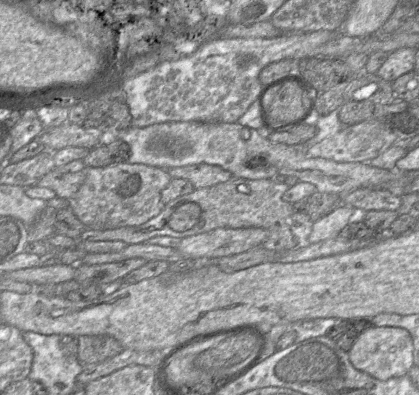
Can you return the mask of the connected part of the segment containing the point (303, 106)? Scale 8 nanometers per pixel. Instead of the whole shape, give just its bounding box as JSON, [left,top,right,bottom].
[262,80,309,126]

